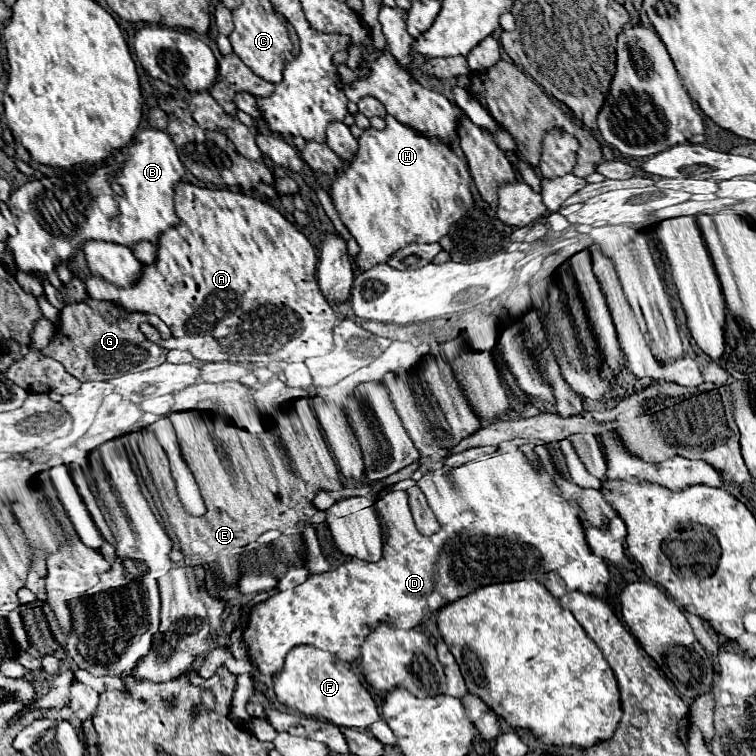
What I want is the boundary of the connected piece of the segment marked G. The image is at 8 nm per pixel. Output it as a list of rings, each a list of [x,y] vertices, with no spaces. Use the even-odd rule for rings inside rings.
[[[91,297],[81,303],[67,303],[61,309],[53,339],[45,349],[41,349],[41,353],[59,361],[67,369],[67,373],[71,373],[79,381],[109,381],[119,373],[145,371],[165,363],[169,351],[145,339],[139,329],[139,323],[143,321],[155,325],[161,337],[169,339],[171,329],[159,317],[147,313],[129,313],[117,303],[95,301]]]

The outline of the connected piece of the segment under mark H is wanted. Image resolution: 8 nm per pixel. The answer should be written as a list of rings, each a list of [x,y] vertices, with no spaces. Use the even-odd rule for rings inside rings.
[[[393,115],[385,117],[387,127],[383,131],[365,129],[359,137],[359,151],[353,163],[339,175],[331,187],[333,205],[349,229],[349,233],[359,243],[361,251],[357,255],[357,267],[367,271],[373,265],[387,263],[389,257],[403,249],[409,243],[435,243],[445,233],[449,233],[451,225],[459,221],[471,207],[473,195],[469,183],[459,177],[457,163],[451,149],[443,151],[443,145],[435,137],[427,137],[417,133],[409,125],[401,125]]]

